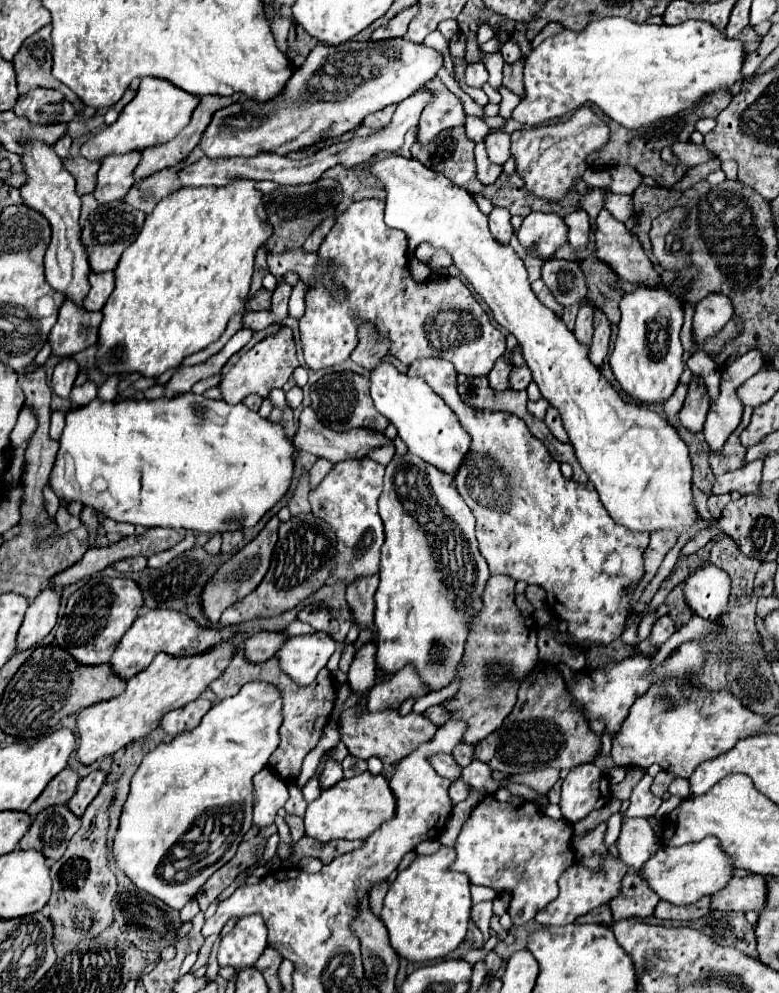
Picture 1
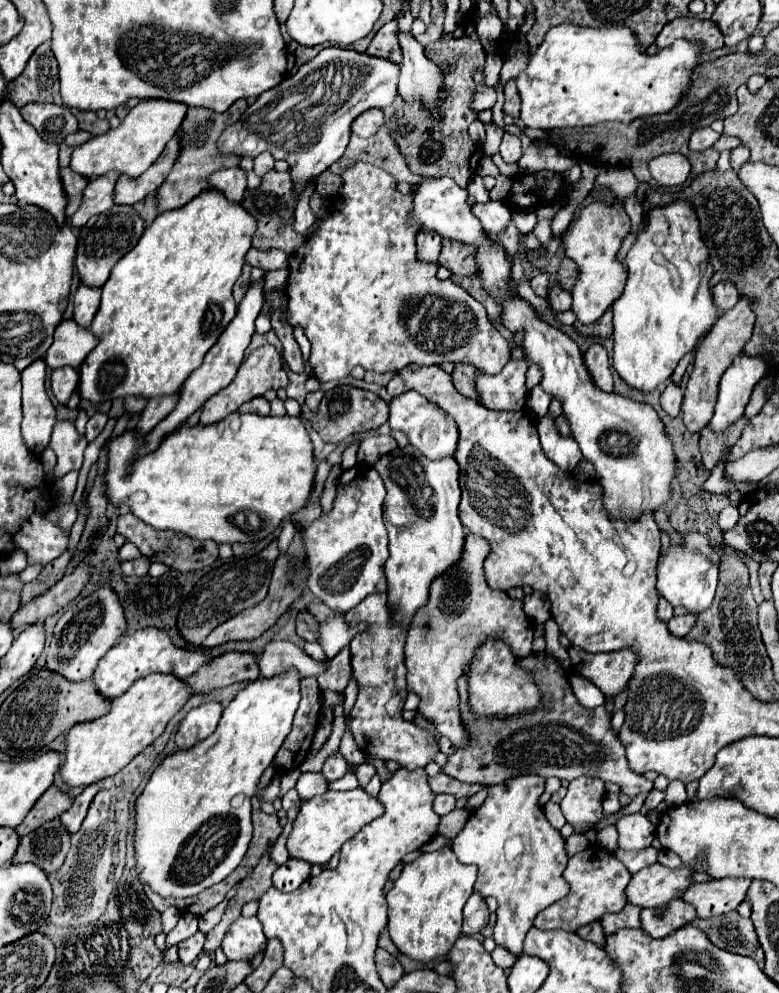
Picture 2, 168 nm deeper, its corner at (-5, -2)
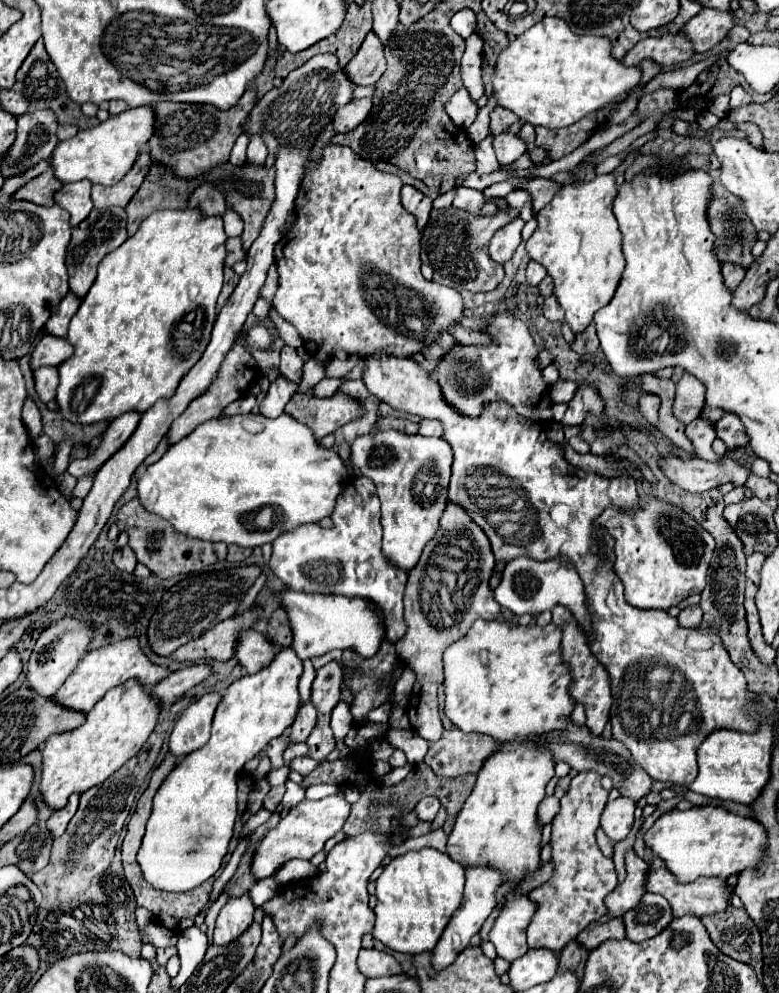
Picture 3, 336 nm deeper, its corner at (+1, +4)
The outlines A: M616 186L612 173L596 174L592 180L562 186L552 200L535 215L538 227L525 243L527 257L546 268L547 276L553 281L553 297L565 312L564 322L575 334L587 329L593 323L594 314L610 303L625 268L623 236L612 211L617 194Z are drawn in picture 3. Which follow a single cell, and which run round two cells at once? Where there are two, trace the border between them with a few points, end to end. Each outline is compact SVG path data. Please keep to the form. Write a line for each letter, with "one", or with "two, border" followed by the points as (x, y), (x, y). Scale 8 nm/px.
A: one

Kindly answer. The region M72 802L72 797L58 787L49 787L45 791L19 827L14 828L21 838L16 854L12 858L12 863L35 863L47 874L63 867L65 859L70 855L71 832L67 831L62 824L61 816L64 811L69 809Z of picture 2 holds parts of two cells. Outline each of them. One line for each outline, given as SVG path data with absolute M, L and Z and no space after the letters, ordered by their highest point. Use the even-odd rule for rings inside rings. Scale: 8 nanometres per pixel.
M49 787L47 791L36 801L35 807L28 812L24 821L14 830L17 835L24 837L38 829L43 823L54 818L61 818L62 813L72 805L73 799L58 787Z
M54 818L20 838L12 863L35 863L50 874L63 867L70 849L71 832L66 830L61 818Z

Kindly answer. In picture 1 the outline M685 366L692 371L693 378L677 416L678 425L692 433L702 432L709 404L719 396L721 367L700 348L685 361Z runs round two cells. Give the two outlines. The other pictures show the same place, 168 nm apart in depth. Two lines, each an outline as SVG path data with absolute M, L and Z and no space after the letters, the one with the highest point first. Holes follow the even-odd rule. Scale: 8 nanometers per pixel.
M700 348L685 361L685 366L687 366L693 374L699 374L701 376L707 385L709 398L711 401L715 401L719 396L721 367Z
M693 374L688 385L687 396L677 416L678 425L692 433L702 432L710 403L711 399L705 381L699 374Z

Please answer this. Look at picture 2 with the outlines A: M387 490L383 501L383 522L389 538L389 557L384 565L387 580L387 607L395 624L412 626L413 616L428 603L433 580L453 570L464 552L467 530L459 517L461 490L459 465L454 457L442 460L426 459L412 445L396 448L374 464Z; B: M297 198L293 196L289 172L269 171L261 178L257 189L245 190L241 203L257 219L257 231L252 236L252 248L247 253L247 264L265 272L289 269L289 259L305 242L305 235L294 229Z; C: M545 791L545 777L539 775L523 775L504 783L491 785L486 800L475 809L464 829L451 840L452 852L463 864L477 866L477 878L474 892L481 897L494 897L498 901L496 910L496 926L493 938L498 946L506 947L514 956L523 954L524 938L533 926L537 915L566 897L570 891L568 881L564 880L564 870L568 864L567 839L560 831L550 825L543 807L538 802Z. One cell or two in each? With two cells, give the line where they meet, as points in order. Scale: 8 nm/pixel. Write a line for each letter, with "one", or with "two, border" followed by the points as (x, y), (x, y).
A: one
B: two, border (252, 248), (268, 249), (273, 247), (290, 254)
C: one

